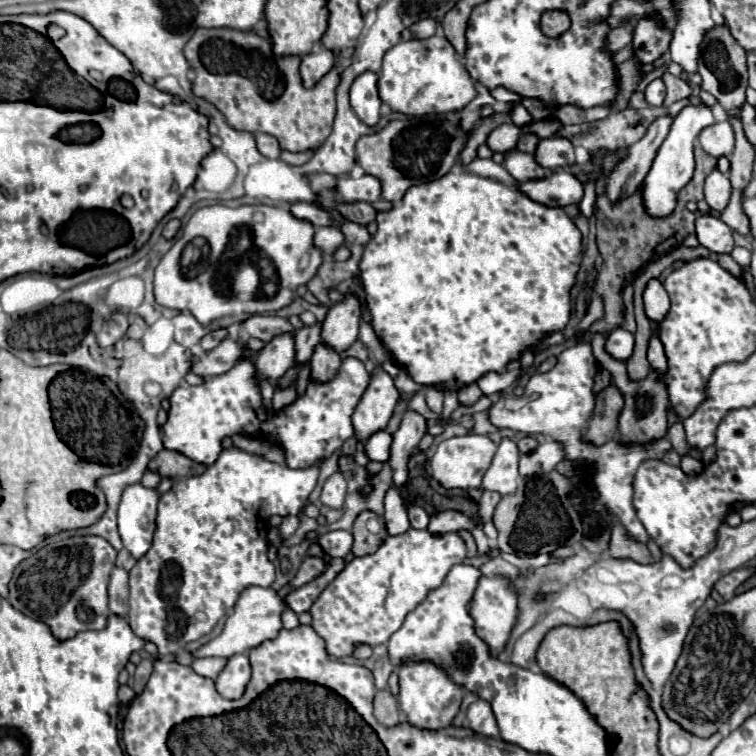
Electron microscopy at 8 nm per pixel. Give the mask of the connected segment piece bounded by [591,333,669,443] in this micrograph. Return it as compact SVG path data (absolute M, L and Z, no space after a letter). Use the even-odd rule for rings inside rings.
M597 333L591 339L593 345L593 355L597 361L611 373L615 385L625 393L625 409L621 411L621 421L619 421L619 439L623 443L649 443L653 439L661 439L667 433L667 409L669 409L669 395L667 395L667 385L665 379L657 371L649 371L649 375L641 381L631 381L627 379L625 367L619 359L613 359L605 351L605 339L607 335Z

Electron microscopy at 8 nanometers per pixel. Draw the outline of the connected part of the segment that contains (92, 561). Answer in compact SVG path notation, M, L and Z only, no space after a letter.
M71 537L45 545L17 565L9 581L7 601L23 615L45 623L53 637L61 641L81 631L105 629L107 617L111 615L107 607L107 585L115 559L117 551L103 537Z

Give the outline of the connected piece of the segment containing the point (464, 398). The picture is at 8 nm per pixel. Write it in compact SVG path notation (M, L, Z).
M477 383L467 385L465 389L459 391L459 403L461 403L461 405L473 405L481 395L483 395L483 393L481 393L481 389L477 387Z

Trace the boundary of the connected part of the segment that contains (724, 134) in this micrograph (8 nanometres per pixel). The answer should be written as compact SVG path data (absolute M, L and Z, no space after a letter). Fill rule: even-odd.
M729 121L713 123L699 133L699 145L713 157L727 157L733 153L735 135Z

